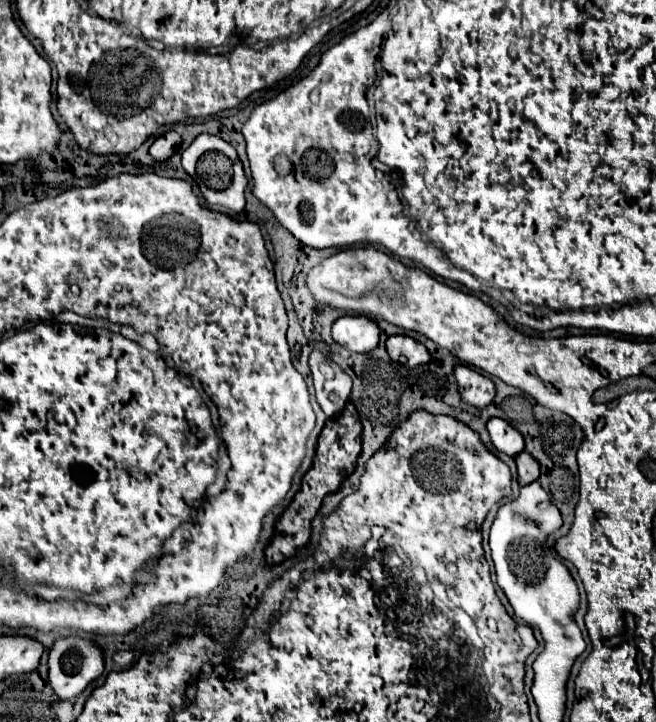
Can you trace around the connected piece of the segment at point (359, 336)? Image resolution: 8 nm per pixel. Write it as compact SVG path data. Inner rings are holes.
M362 315L340 317L332 325L332 339L352 353L370 353L378 347L378 325Z

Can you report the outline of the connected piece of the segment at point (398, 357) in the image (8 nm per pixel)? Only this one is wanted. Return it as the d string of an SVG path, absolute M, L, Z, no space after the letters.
M408 335L388 337L386 351L394 363L400 363L410 369L418 365L426 365L430 361L430 353L426 351L426 347Z

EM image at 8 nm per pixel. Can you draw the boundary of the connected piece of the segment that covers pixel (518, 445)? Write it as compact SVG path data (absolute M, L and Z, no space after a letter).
M490 419L486 425L490 439L494 443L494 447L510 457L516 457L524 451L524 439L518 431L514 431L514 427L510 427L510 423L506 423L504 419Z

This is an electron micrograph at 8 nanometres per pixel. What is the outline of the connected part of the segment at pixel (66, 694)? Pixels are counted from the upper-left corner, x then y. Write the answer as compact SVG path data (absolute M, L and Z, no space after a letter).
M62 637L50 649L48 667L50 667L48 675L50 675L50 685L54 689L54 695L60 701L68 701L68 699L76 699L88 687L88 683L92 683L96 677L102 675L104 659L102 659L102 651L94 643L80 637Z

